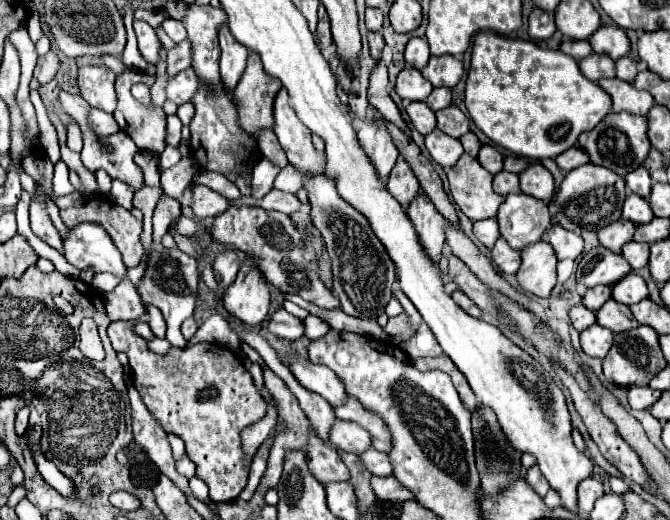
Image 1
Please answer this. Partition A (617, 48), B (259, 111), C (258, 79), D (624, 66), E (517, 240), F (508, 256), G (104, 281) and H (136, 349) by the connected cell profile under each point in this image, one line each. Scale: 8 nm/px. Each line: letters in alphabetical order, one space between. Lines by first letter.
A
B C
D
E
F
G
H

